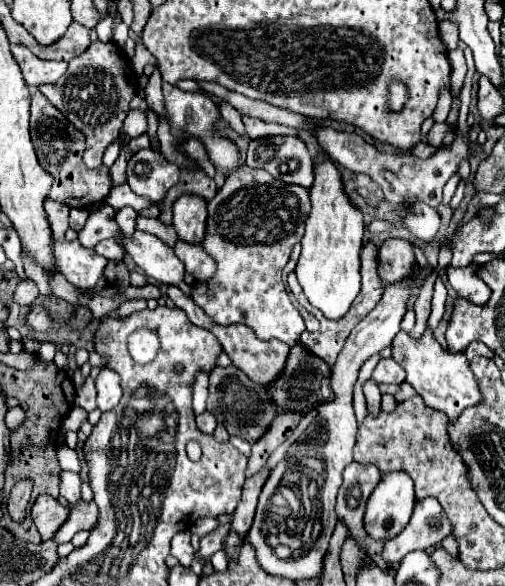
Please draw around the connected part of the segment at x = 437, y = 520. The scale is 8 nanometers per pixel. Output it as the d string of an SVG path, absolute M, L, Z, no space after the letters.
M435 498L417 500L409 524L397 534L397 538L385 542L383 558L389 564L397 564L405 554L413 550L427 550L449 534L451 526L441 504Z

